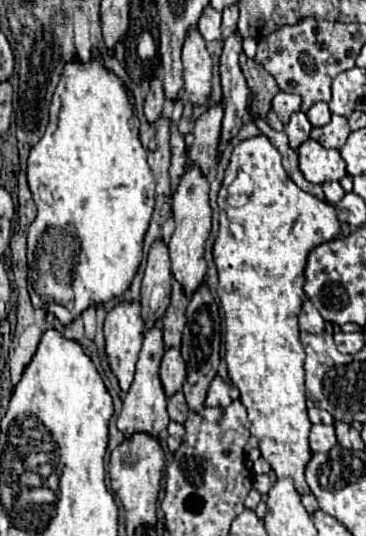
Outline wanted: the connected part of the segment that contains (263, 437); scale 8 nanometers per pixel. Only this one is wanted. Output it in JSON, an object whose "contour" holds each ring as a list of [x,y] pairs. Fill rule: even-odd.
{"contour":[[[255,136],[235,146],[231,162],[225,170],[225,180],[219,190],[219,234],[213,246],[213,258],[219,272],[219,300],[225,312],[225,350],[229,378],[241,392],[241,404],[249,412],[251,434],[259,438],[261,456],[271,464],[277,478],[293,478],[299,494],[309,494],[305,482],[305,466],[313,456],[309,448],[311,422],[305,406],[305,350],[299,342],[297,314],[305,302],[305,266],[313,246],[335,240],[341,234],[337,212],[331,204],[317,200],[313,194],[303,192],[283,170],[279,150],[269,142],[267,136]],[[239,172],[245,172],[251,180],[251,192],[243,200],[233,200],[229,186],[237,180]]]}

